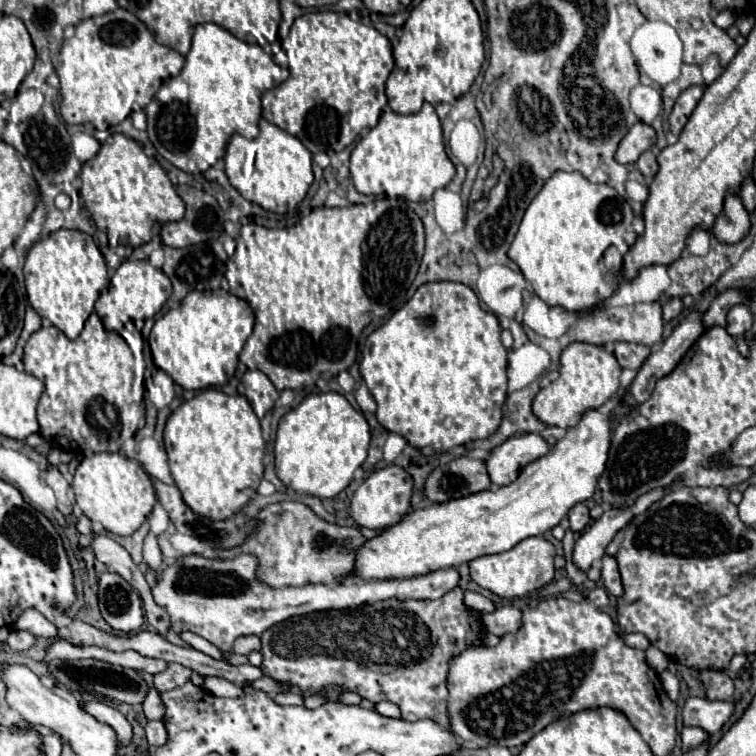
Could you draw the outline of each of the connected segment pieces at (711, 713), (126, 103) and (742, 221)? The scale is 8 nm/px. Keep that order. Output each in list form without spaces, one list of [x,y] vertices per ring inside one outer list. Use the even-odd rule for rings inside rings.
[[[688,698],[682,708],[682,718],[686,726],[700,726],[710,734],[718,732],[732,714],[734,702],[708,702],[706,698]]]
[[[118,8],[98,18],[86,18],[76,26],[76,34],[64,40],[54,60],[60,76],[62,118],[68,124],[92,124],[96,130],[108,130],[120,124],[136,106],[148,106],[162,82],[178,76],[182,66],[184,56],[158,44],[132,12]]]
[[[726,196],[724,210],[714,222],[714,236],[722,244],[736,244],[750,232],[750,216],[742,208],[740,196]]]

